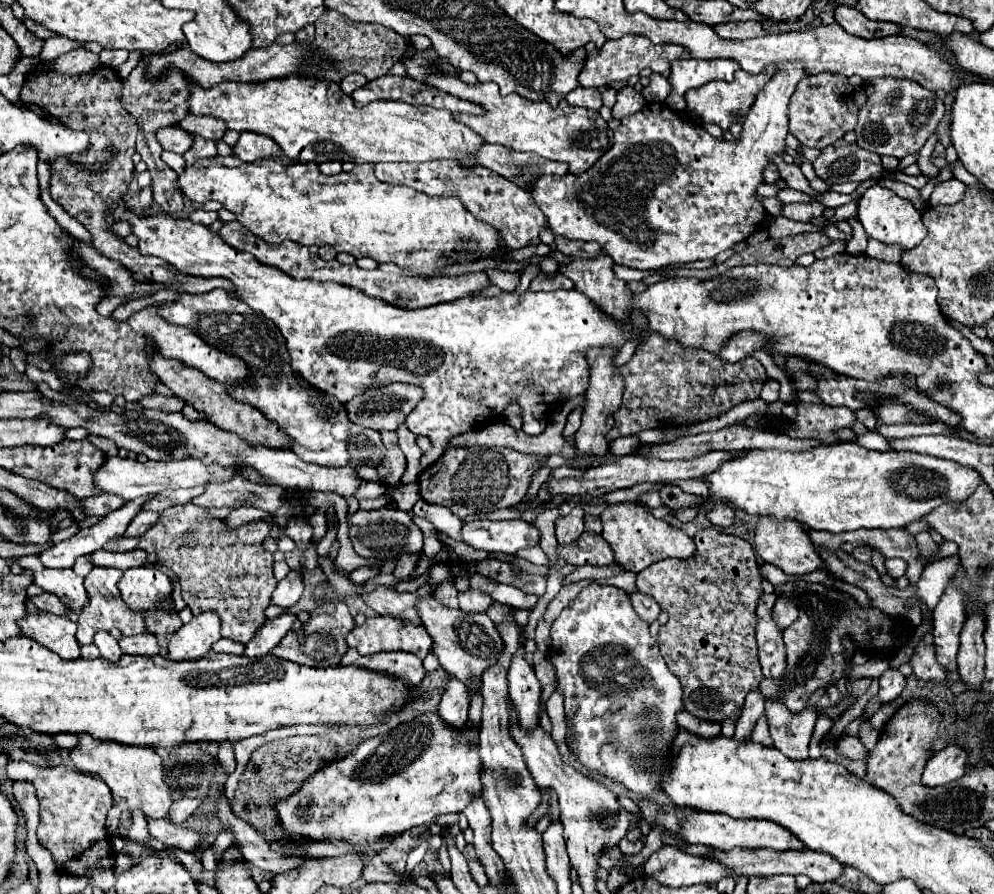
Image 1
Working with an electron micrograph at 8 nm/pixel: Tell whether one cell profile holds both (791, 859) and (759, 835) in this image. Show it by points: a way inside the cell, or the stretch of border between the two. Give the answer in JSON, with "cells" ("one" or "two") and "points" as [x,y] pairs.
{"cells":"two","points":[[717,851],[729,852],[736,848],[758,851],[762,848],[767,848],[777,850],[778,852],[785,852],[786,850],[803,850],[807,847]]}

